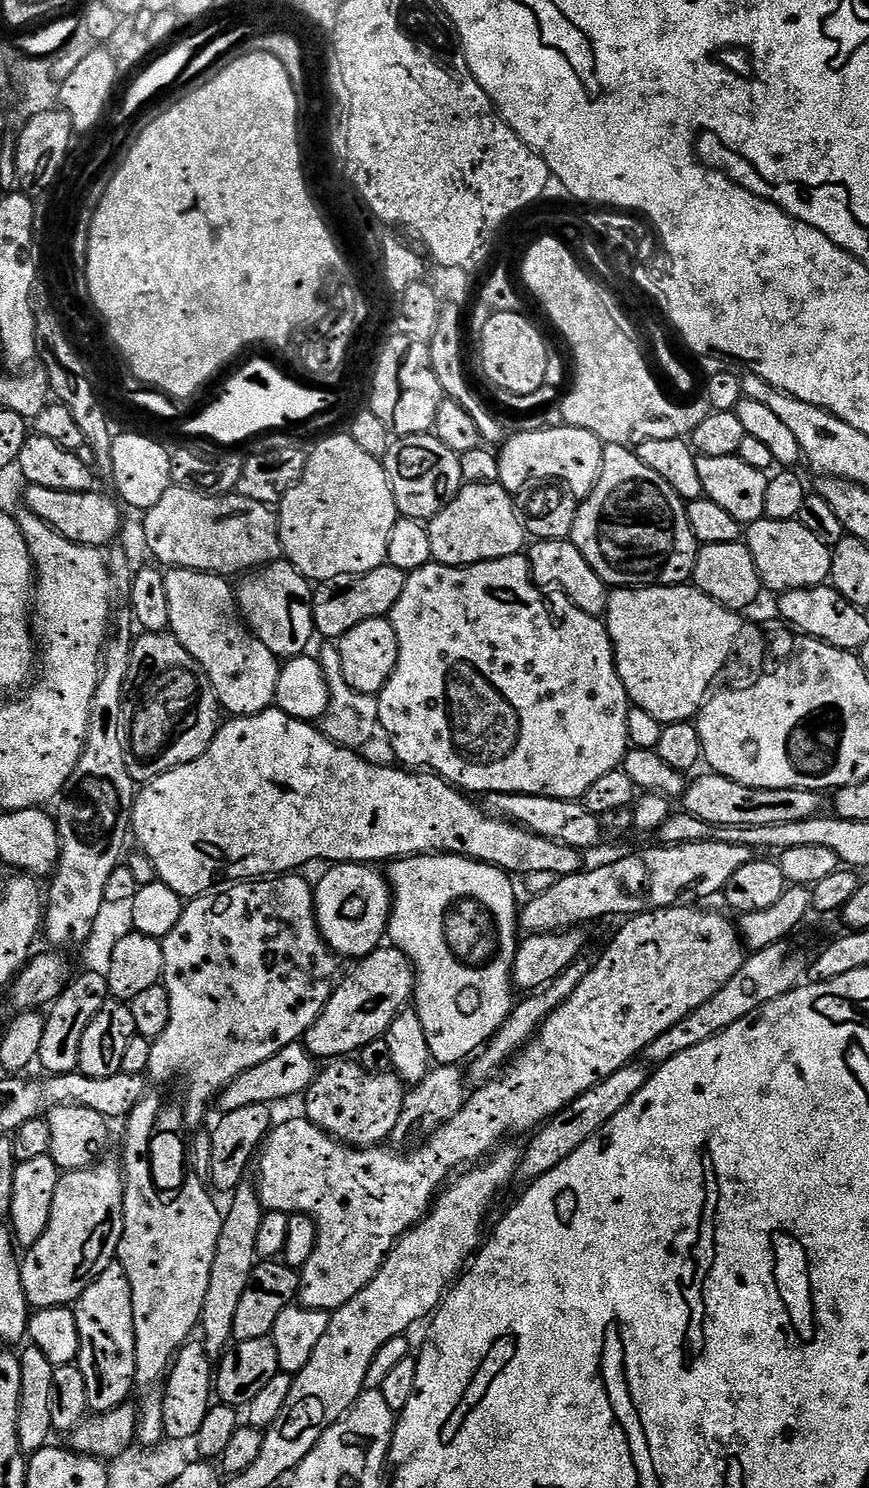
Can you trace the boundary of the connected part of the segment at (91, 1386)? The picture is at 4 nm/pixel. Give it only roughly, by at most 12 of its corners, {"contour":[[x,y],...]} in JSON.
{"contour":[[113,1262],[74,1305],[93,1413],[136,1388],[128,1270]]}

